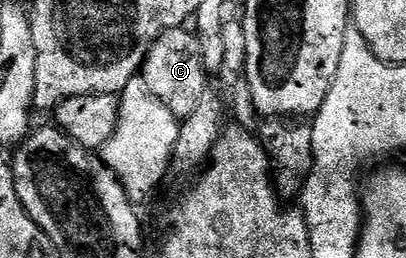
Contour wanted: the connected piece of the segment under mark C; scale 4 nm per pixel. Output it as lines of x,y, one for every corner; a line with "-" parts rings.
182,27
169,29
159,35
149,49
144,63
141,65
140,77
147,83
151,95
155,95
178,119
184,119
199,107
199,99
203,99
207,88
207,74
203,63
203,51
197,42
196,32

